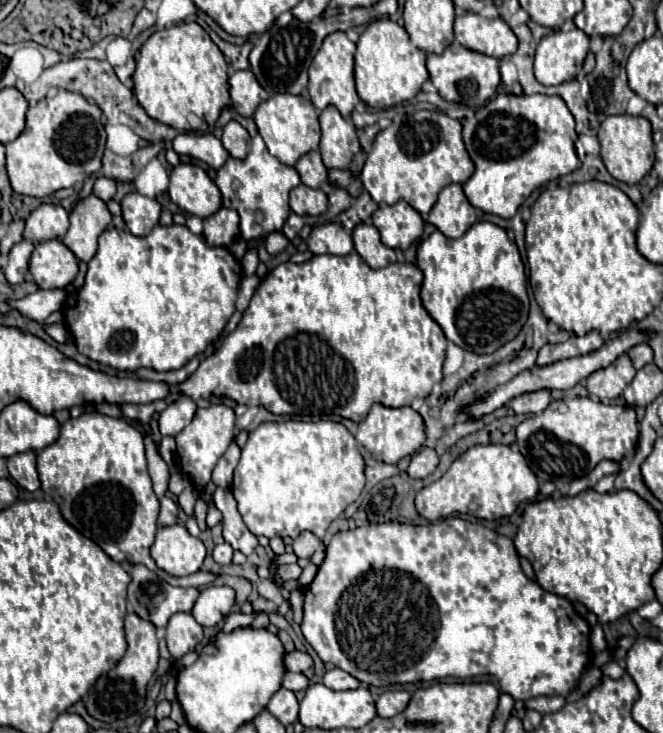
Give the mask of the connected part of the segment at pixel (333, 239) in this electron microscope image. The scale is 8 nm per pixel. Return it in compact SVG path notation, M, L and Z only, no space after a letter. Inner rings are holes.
M323 224L313 228L311 236L307 238L307 246L313 254L335 254L345 256L353 250L351 234L345 232L341 224Z

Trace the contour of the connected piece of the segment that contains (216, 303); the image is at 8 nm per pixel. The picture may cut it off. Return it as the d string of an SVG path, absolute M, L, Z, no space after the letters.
M155 226L147 236L107 228L99 236L99 250L89 262L83 288L69 294L61 310L65 314L65 326L83 356L115 370L179 370L219 336L235 312L241 274L239 260L227 248L207 246L203 236L193 234L187 226Z

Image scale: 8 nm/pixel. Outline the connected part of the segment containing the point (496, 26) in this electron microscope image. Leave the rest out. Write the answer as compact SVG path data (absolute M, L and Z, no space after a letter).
M467 12L455 18L455 40L469 50L493 58L505 58L515 54L519 44L515 32L503 18L487 20L475 12Z

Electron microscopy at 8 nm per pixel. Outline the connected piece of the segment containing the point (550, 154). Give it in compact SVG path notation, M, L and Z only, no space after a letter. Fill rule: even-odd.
M497 94L495 100L491 100L485 108L481 106L473 118L463 122L463 140L475 164L475 174L463 184L463 192L469 202L483 212L497 214L501 218L513 218L517 208L537 186L569 174L581 166L572 138L577 135L575 125L573 114L559 96Z

